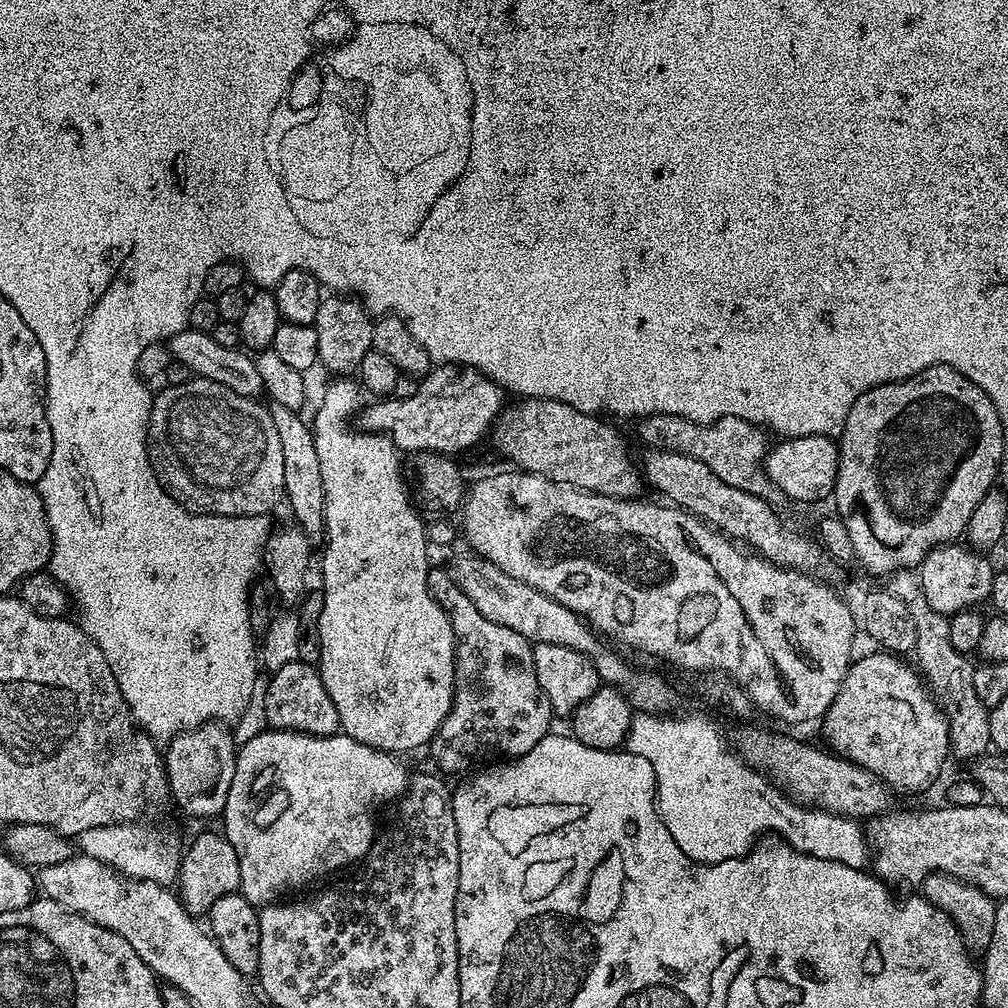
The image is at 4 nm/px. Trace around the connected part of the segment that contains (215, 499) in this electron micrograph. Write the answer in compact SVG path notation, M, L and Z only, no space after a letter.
M189 378L181 385L162 388L152 397L148 423L148 457L160 483L185 501L193 500L197 509L213 516L268 516L271 508L285 499L285 494L282 441L267 407L206 379Z

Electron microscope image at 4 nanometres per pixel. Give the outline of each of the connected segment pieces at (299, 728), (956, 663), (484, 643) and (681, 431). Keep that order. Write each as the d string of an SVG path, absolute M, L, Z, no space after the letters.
M295 660L282 666L282 670L271 673L270 679L272 681L264 692L264 716L272 723L269 725L273 729L281 732L304 732L308 736L334 736L340 732L338 710L334 710L334 702L330 702L330 694L326 694L326 686L313 665Z
M901 570L887 577L886 590L894 594L910 610L910 618L914 618L914 634L916 647L914 649L915 663L922 673L923 679L930 685L930 691L938 701L948 723L948 746L953 757L972 762L989 751L990 709L978 698L974 691L974 664L965 653L954 650L950 643L949 617L938 614L930 602L926 602L926 594L920 589L920 577L915 571Z
M447 567L428 569L428 585L430 594L448 612L452 619L452 629L456 635L456 685L454 698L450 706L450 714L442 722L442 726L432 737L430 751L432 760L444 772L467 773L471 764L483 765L485 762L496 762L501 758L525 756L544 736L549 735L548 728L554 721L554 713L542 686L538 682L538 674L534 670L532 649L534 645L522 634L510 630L510 626L498 626L498 622L490 622L490 618L482 618L478 614L478 606L462 594L462 590L454 582L451 571Z
M658 414L657 416L646 416L639 421L640 424L640 440L652 450L664 450L670 452L685 452L687 456L696 456L702 462L706 462L706 466L710 466L710 470L722 478L722 482L726 482L726 486L734 486L738 490L746 490L755 496L768 498L773 495L774 489L768 481L768 476L764 472L764 457L766 455L766 443L764 444L764 436L766 432L761 425L752 424L749 420L742 418L734 418L727 416L721 420L716 420L712 424L698 425L691 424L689 420L684 420L681 416L667 416L666 414Z

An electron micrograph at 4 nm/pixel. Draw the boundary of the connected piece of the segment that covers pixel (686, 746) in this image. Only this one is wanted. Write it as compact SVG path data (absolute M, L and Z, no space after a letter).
M640 712L633 715L626 741L627 751L638 754L654 766L656 775L656 809L660 812L670 838L678 842L678 850L700 864L721 864L744 856L757 838L775 834L798 852L808 856L842 862L842 866L863 869L870 860L870 845L865 829L846 816L833 816L831 812L801 806L785 794L763 772L756 771L745 762L739 752L724 741L724 736L708 720L700 716L672 716Z

